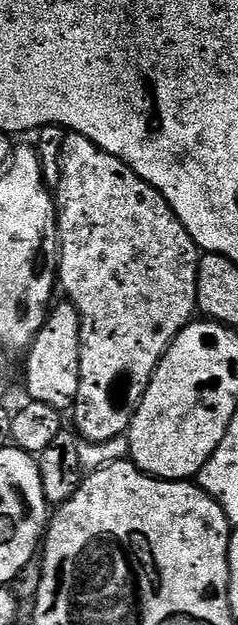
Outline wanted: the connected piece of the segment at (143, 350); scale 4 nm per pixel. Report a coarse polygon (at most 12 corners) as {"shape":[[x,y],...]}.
{"shape":[[65,134],[58,283],[81,440],[125,434],[197,314],[202,254],[118,157]]}

